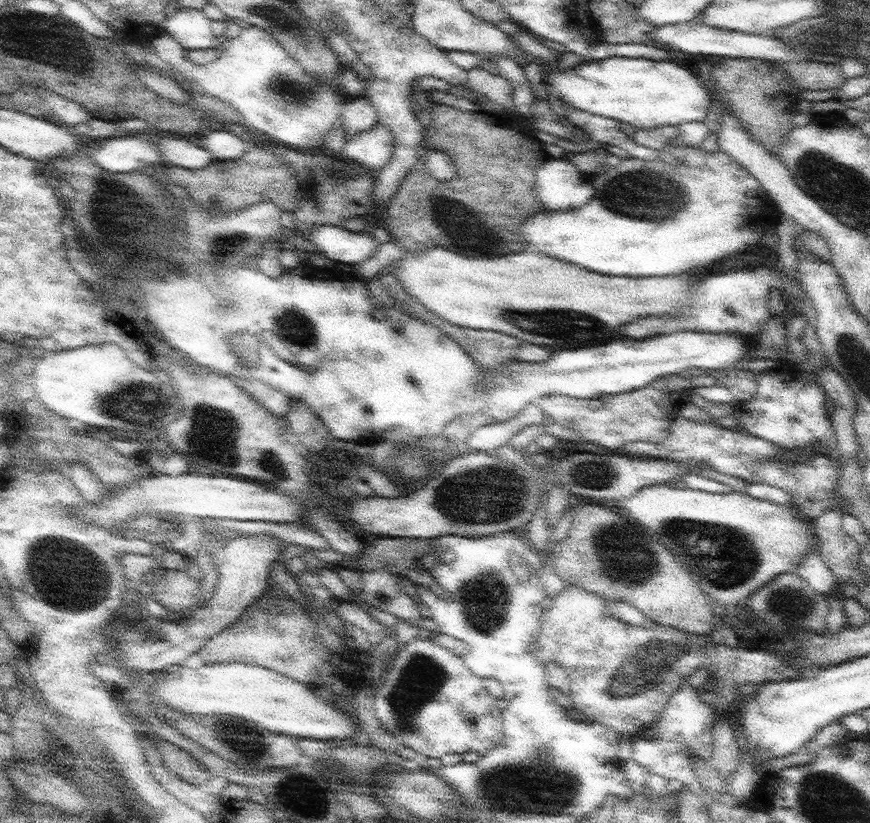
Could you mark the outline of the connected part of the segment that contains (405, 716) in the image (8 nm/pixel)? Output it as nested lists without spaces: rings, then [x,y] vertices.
[[[417,639],[410,641],[406,645],[402,645],[402,649],[392,661],[392,668],[388,669],[384,684],[378,686],[375,694],[375,711],[384,728],[394,736],[396,740],[402,738],[404,746],[414,749],[418,754],[423,754],[427,758],[442,758],[446,754],[468,754],[469,752],[477,752],[481,756],[488,754],[503,737],[503,704],[494,697],[486,689],[482,677],[474,674],[468,665],[464,662],[463,657],[454,654],[451,650],[444,648],[441,644],[436,644],[432,639]]]

